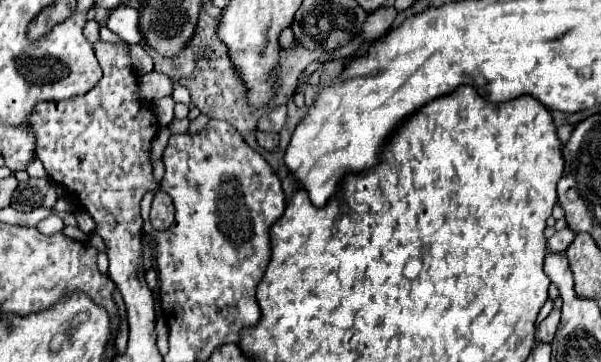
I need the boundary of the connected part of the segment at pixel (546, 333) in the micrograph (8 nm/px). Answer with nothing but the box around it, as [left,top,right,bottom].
[536,309,560,343]

